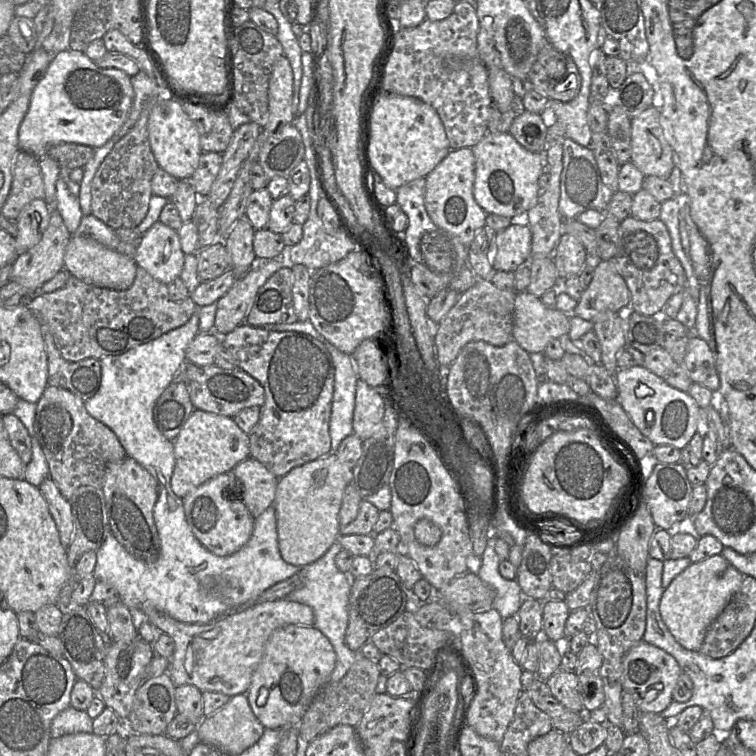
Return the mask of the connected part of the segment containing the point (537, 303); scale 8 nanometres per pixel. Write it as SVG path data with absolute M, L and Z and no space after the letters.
M527 291L517 292L513 339L529 354L543 353L549 342L568 334L570 315L545 306L540 298Z

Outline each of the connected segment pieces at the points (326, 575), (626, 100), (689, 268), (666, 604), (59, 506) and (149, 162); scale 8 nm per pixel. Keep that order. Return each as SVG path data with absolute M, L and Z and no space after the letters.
M335 541L317 561L302 567L298 572L301 586L286 596L291 601L306 604L312 608L313 626L320 630L332 644L336 653L336 664L329 682L339 681L357 659L357 652L349 649L345 642L352 579L346 573L341 572L335 564L335 557L341 550L341 544Z
M640 72L628 75L619 90L618 106L622 107L631 119L648 107L653 106L654 90Z
M673 196L671 199L661 203L659 219L667 227L671 238L672 250L680 261L687 280L690 280L693 277L693 266L690 258L683 251L683 244L679 231L679 210L679 199Z
M721 554L690 564L664 589L659 610L675 640L685 649L699 652L708 627L740 589L742 575Z
M51 477L46 478L39 486L39 489L56 523L61 542L68 548L74 536L74 517L71 503L63 496Z
M145 104L132 129L112 148L91 185L91 214L110 228L135 228L146 217L152 197L151 180L159 169L148 139L148 117L154 104Z

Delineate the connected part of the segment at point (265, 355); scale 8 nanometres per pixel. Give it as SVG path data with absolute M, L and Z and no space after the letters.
M242 323L220 337L222 345L238 362L238 367L255 378L265 391L265 402L260 407L260 419L249 433L250 457L258 460L280 479L293 468L329 454L332 451L329 424L334 395L335 366L325 345L302 332L274 331L247 323Z

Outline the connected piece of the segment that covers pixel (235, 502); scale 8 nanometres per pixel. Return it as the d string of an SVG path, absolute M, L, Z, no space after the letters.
M232 472L219 474L182 498L186 520L197 540L216 556L229 556L250 539L254 517L247 506L236 498L228 498L230 487L240 481Z

